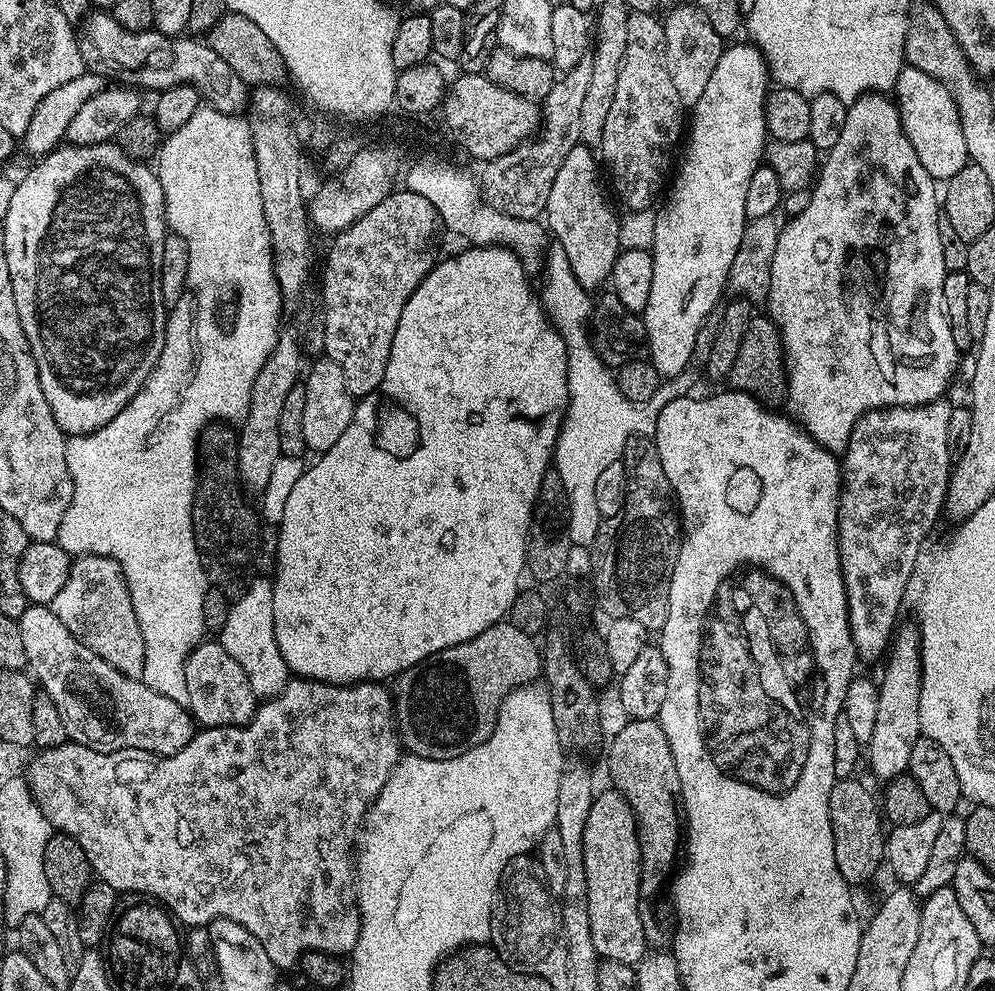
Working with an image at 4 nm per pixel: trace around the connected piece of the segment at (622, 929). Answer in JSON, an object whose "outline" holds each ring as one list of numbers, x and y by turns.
{"outline":[[615,787,605,792,597,791,586,814,586,830,582,830,582,862,586,874,586,902,590,916,590,939,601,961,622,962,637,965,646,955,646,941,642,930,642,918,638,914,640,897,640,833,636,815,626,798]]}

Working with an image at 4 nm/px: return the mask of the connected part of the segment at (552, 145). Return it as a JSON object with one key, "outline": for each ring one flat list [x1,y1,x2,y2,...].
{"outline":[[586,54,569,72,553,79,550,94,542,101,542,119,535,135,483,165,484,173,479,173,478,179,487,207,514,219,535,220,545,215,550,186,557,177,558,168,566,154,580,144,578,117,590,83,591,65,592,57]]}

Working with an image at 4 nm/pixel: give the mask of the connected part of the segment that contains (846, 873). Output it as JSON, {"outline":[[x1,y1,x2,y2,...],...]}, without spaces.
{"outline":[[856,778,837,780,830,790,830,826,834,834,834,862,838,862,842,878,846,878,850,886,866,883,885,863,886,828,877,797,875,800,871,790,859,784]]}

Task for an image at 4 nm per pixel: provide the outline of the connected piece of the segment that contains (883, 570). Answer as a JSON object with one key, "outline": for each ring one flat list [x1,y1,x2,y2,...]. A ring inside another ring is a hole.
{"outline":[[941,398,935,400,932,404,920,404,917,408,882,408,874,412,868,413,867,416,863,416,861,420,856,423,854,426,854,430,850,434,850,438,848,439,848,445,846,447,846,453,848,453,848,462,845,461,845,464,842,468,842,489,840,493,840,520,836,523,836,539,838,541,838,547,840,549,840,569,844,574,844,589,846,590,846,598,848,599,848,621,850,622,850,630,852,631,852,637,854,638,854,646,856,647,857,657,861,661,864,660,876,660,885,655,885,652,889,649,890,639,893,637,894,628,892,630,892,626,896,622,896,614,900,610,902,605,905,603,904,591,906,590,906,586,910,582,910,574,914,570,914,562,918,558,918,554,920,553,921,548,925,547,926,541,924,540,928,536,928,531,931,530,932,527,936,524,936,519,939,518,940,512,945,511,946,501,948,498,948,481,950,479,950,469,954,463,954,452,948,443,948,431,950,430,950,414,952,413,953,405,951,403,947,404,947,399]]}

